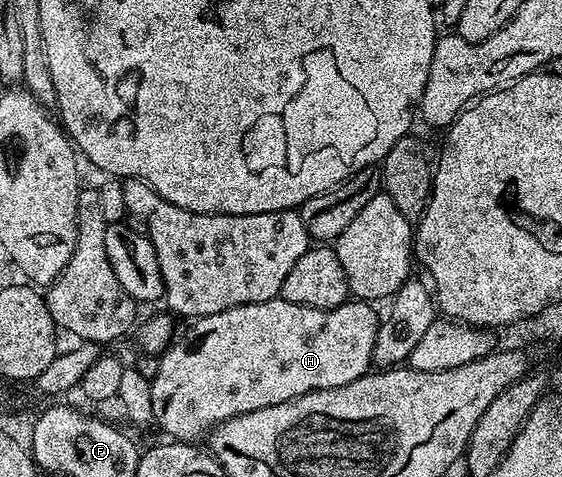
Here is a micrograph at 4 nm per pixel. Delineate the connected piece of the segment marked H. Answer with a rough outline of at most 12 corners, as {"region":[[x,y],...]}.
{"region":[[277,298],[199,317],[152,420],[203,428],[368,375],[382,316]]}

